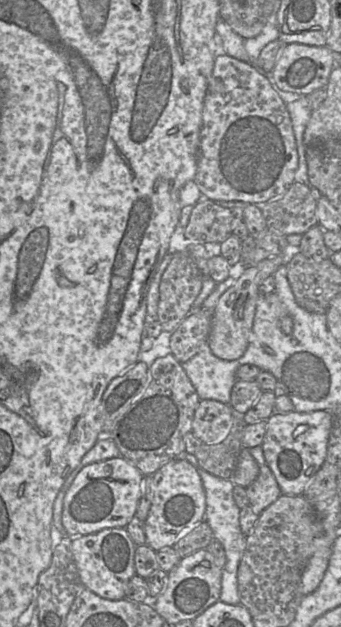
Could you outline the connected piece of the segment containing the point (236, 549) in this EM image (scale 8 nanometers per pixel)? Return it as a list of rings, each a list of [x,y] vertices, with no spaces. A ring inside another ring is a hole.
[[[186,450],[179,454],[176,458],[186,459],[196,468],[198,474],[200,475],[206,495],[204,521],[206,521],[211,527],[213,539],[219,541],[225,550],[226,563],[222,569],[221,593],[219,601],[231,605],[240,604],[238,591],[238,568],[246,548],[246,535],[242,533],[239,523],[240,508],[237,506],[233,498],[233,488],[235,484],[230,479],[223,479],[205,471],[199,466],[195,455],[188,453]]]

